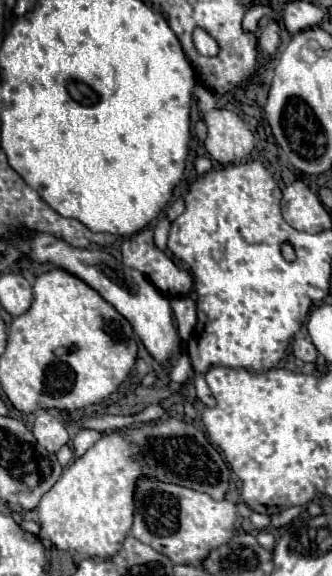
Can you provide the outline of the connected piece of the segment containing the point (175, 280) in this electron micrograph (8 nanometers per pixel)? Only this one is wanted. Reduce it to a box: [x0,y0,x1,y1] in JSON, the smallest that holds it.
[122,229,192,299]

